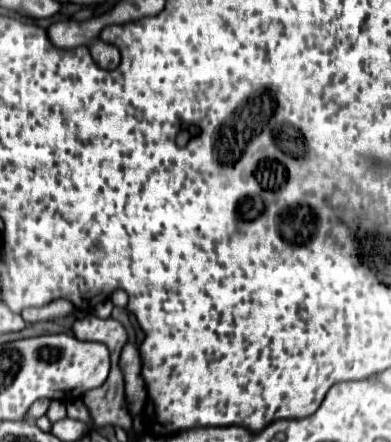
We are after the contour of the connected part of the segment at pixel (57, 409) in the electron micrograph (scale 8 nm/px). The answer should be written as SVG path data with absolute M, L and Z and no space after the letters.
M53 401L53 403L51 403L51 407L49 407L49 411L47 411L47 417L49 417L53 423L67 419L65 403L61 403L61 401Z

